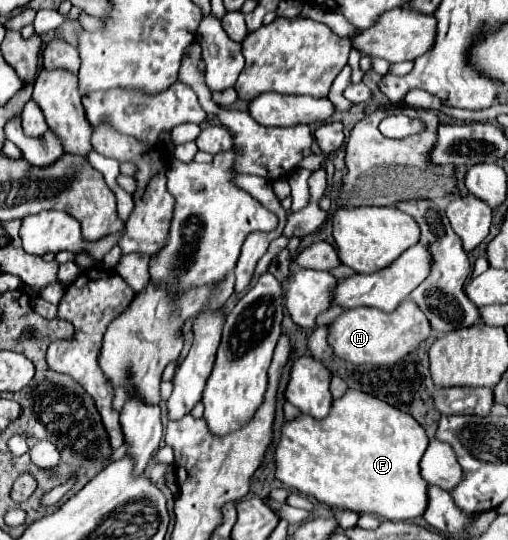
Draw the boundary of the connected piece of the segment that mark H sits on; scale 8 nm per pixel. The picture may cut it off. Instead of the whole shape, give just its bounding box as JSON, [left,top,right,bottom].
[329,300,431,366]

